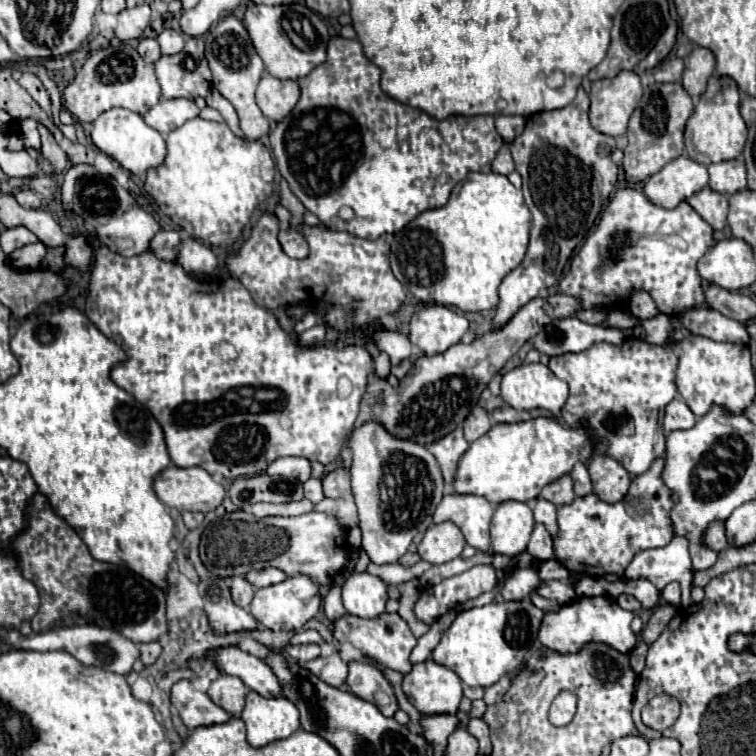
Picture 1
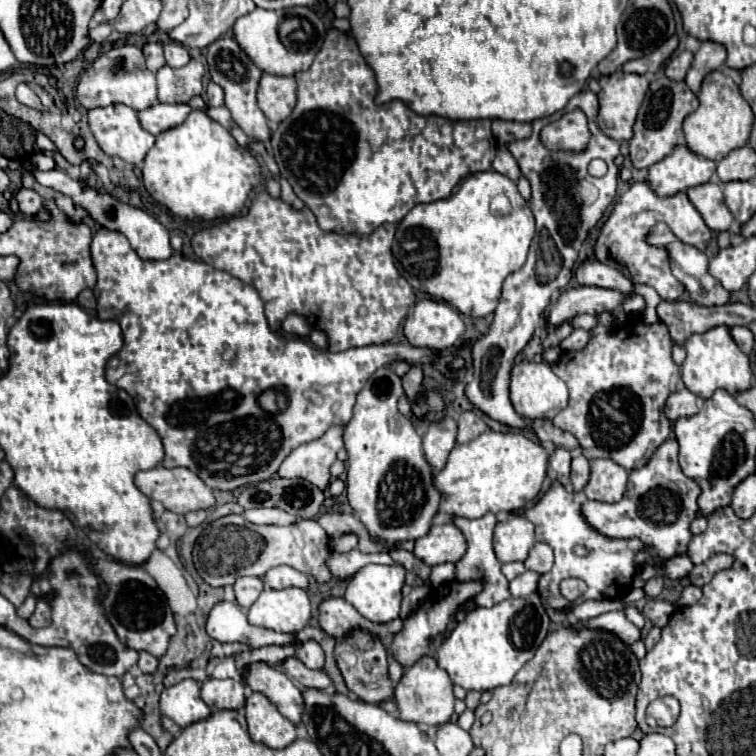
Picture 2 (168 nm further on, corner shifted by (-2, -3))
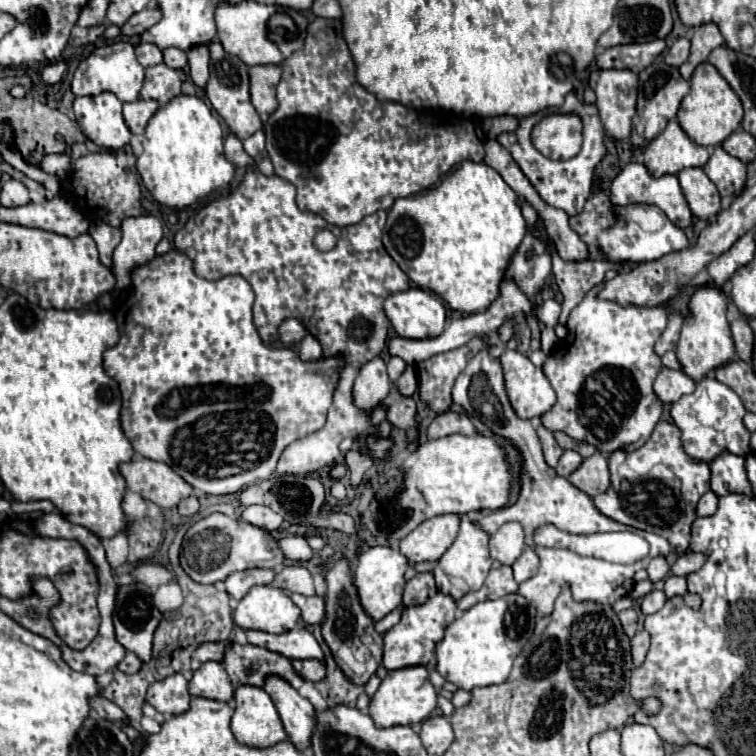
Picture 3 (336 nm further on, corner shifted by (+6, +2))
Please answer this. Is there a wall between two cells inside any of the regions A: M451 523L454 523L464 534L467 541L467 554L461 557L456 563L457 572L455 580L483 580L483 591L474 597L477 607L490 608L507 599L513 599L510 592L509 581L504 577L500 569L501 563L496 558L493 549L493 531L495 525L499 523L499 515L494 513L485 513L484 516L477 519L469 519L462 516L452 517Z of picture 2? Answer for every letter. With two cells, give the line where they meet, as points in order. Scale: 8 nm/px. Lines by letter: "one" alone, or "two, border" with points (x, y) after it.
A: one

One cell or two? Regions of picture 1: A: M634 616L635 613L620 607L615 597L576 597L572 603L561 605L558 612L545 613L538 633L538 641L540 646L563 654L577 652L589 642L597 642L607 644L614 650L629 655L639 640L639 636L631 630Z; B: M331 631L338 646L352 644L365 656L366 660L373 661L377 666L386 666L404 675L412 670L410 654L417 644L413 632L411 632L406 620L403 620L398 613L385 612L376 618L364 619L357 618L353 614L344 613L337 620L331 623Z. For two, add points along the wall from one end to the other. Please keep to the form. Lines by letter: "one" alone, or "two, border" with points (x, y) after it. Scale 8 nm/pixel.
A: one
B: one

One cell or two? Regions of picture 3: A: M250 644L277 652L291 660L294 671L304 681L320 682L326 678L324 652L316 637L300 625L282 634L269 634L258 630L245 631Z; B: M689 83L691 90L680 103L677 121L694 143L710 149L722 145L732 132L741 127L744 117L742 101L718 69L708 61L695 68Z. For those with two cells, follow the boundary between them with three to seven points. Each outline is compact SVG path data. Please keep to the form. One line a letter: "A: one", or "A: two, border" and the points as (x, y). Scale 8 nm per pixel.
A: two, border (291, 661), (293, 659), (317, 659), (323, 665)
B: one

